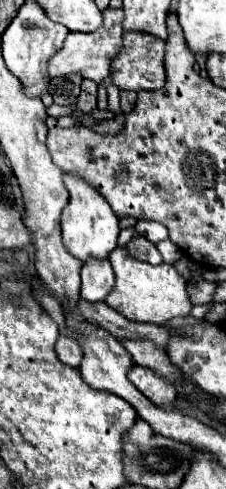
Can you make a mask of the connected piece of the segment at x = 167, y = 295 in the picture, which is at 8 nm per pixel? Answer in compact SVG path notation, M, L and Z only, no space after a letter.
M115 248L109 262L115 270L117 280L115 290L107 296L107 304L127 320L163 326L175 316L191 316L193 304L187 294L187 280L171 264L163 262L159 266L153 266L149 262L135 260L125 248Z

